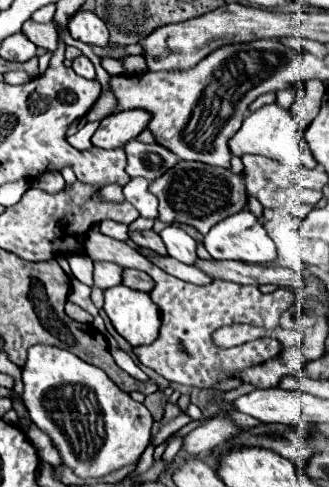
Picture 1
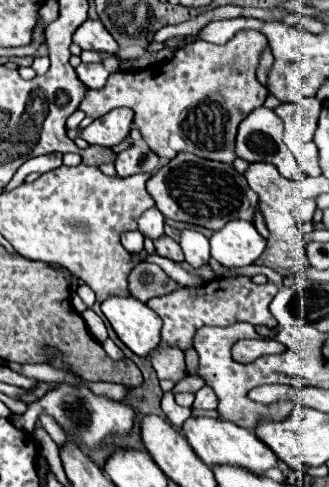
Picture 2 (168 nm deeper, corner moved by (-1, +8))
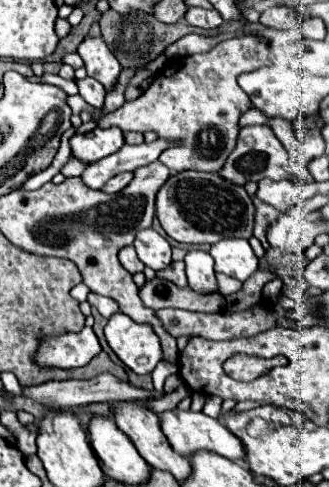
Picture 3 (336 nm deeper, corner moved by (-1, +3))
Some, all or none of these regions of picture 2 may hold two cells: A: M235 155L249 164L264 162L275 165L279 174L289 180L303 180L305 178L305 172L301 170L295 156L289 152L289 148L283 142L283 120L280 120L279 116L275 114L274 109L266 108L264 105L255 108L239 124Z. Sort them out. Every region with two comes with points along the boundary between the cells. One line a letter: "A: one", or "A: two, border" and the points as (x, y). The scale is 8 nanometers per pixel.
A: one

